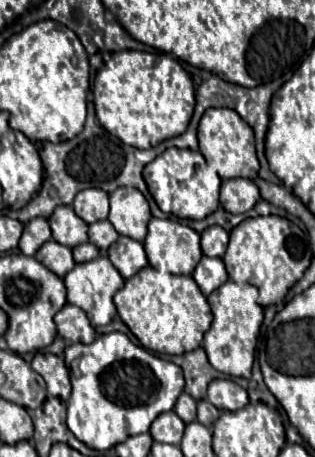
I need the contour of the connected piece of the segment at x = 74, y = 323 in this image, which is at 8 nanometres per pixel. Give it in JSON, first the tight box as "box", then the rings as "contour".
{"box":[54,305,96,343],"contour":[[[64,305],[56,315],[54,323],[58,327],[58,335],[70,343],[92,343],[96,339],[96,331],[90,325],[86,313],[76,309],[76,305]]]}

